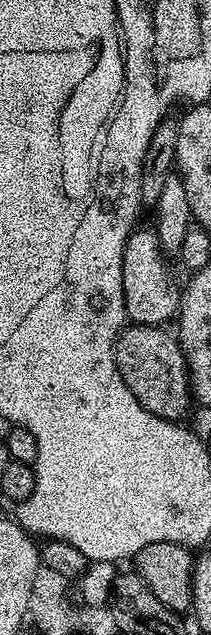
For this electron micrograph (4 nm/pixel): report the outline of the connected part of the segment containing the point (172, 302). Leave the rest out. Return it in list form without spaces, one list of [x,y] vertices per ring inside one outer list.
[[[137,226],[126,241],[122,257],[122,289],[124,290],[124,313],[132,323],[150,327],[168,325],[177,318],[180,309],[181,288],[176,288],[172,271],[168,268],[166,252],[161,247],[151,226]]]

